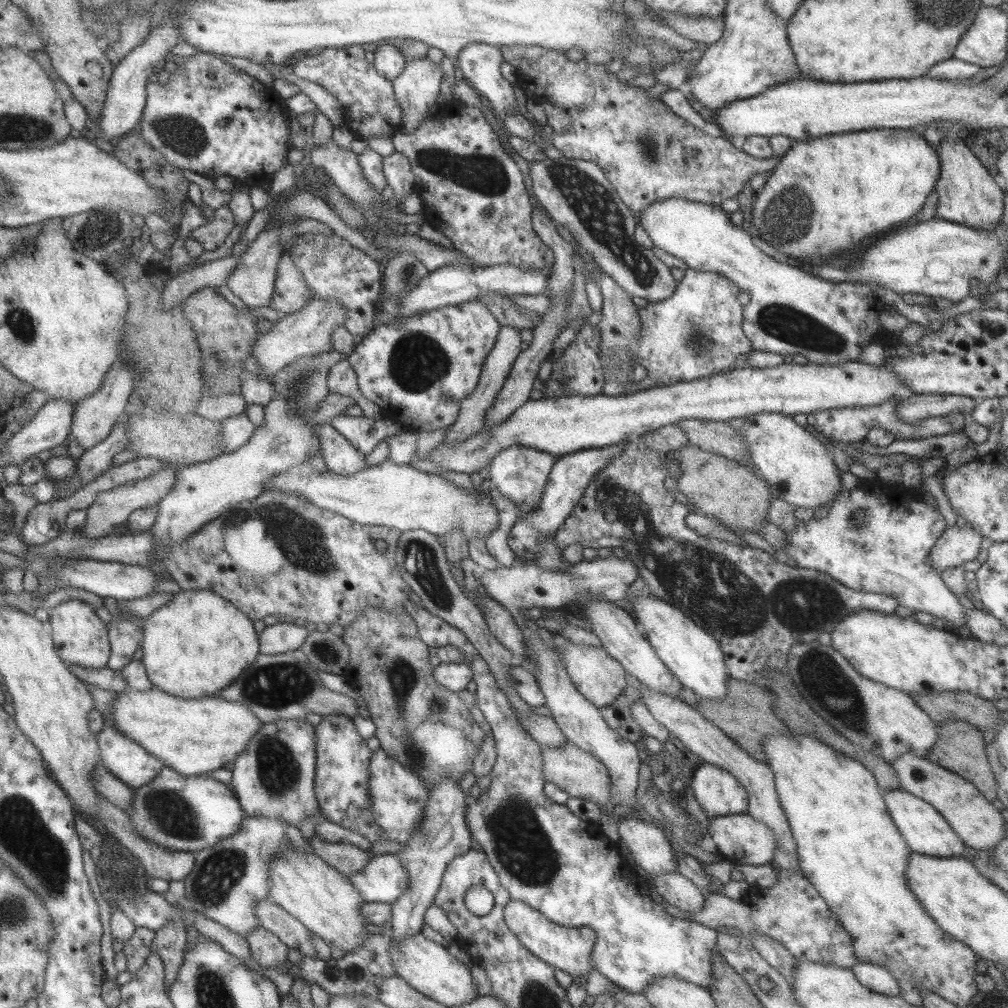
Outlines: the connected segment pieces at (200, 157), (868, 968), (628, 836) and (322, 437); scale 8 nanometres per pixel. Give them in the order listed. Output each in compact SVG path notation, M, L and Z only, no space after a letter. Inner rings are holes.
M201 51L183 58L183 62L177 66L177 71L170 74L167 83L161 85L154 78L149 79L146 84L146 103L139 121L140 128L136 130L151 148L159 152L169 164L176 166L180 170L191 170L191 172L212 180L219 178L219 176L229 176L233 180L233 184L238 182L238 184L245 184L249 187L261 187L266 182L269 183L272 180L273 174L284 166L283 160L286 160L288 135L291 134L287 123L292 116L285 108L285 105L285 100L267 85L259 83L253 76L243 74L235 67L217 59L215 55Z
M861 962L853 965L850 969L861 986L885 996L898 995L897 981L885 967L869 962Z
M625 818L617 824L619 840L646 874L673 873L675 860L668 839L654 823Z
M329 422L319 425L316 433L320 442L320 454L326 469L335 474L353 474L365 468L366 454L360 453Z

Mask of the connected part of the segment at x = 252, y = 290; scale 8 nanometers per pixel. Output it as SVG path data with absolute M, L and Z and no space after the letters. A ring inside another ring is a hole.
M278 224L272 228L262 229L250 242L250 247L237 258L237 263L233 266L231 275L224 285L241 300L245 307L268 306L274 292L276 267L282 253L283 248L279 245Z

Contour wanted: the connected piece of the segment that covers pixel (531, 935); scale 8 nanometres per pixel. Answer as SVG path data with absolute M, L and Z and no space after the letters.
M510 900L502 912L508 929L522 942L522 945L539 960L570 974L571 978L582 976L586 979L589 970L593 969L591 951L594 947L596 934L589 927L570 927L558 925L545 918L541 912L530 906Z

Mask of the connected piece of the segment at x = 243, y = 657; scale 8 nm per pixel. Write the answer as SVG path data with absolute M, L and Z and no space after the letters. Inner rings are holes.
M180 589L165 606L142 621L140 661L147 678L153 688L183 700L217 696L258 655L253 621L210 590Z

